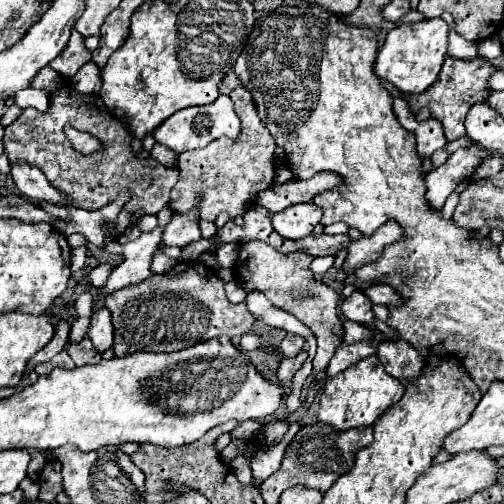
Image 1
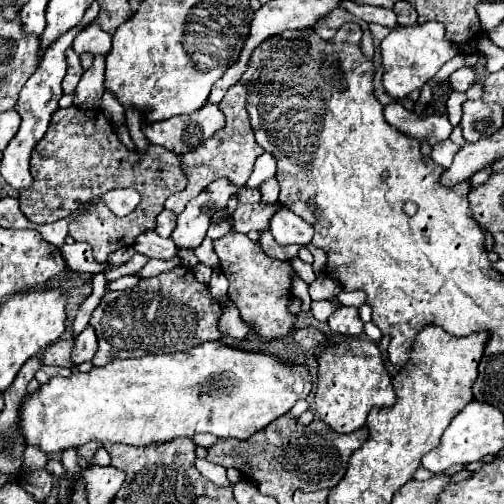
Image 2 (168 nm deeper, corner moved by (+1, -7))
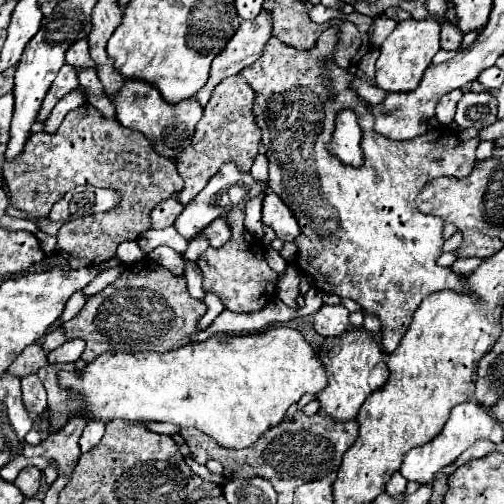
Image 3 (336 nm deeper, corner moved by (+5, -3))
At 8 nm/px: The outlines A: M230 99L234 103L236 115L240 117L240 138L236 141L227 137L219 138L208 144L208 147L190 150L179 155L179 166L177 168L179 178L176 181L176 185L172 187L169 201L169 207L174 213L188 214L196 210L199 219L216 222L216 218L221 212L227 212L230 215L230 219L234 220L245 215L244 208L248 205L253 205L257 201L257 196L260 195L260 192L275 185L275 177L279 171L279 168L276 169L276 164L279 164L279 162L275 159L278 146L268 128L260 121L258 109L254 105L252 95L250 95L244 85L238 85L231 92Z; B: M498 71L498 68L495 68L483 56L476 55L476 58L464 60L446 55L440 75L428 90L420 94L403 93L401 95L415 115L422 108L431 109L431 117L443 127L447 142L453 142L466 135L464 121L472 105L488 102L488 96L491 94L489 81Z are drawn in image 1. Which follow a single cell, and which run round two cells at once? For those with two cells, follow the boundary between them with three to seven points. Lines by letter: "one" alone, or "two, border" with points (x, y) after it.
A: one
B: one

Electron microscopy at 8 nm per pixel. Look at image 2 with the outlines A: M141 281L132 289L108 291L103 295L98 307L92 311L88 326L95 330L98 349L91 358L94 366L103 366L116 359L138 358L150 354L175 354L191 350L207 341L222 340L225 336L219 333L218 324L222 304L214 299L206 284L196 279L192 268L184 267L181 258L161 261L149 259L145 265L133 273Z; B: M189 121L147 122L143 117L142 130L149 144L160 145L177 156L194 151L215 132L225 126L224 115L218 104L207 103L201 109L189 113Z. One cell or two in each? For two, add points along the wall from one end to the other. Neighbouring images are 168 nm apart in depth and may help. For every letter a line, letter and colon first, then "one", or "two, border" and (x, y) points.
A: two, border (181, 266), (171, 267), (163, 272), (141, 279)
B: one

